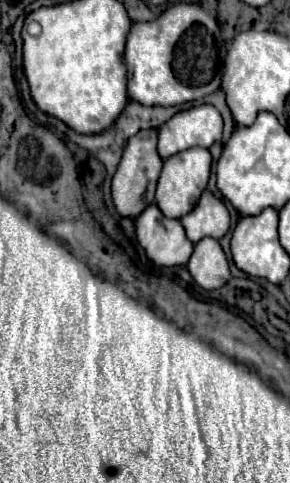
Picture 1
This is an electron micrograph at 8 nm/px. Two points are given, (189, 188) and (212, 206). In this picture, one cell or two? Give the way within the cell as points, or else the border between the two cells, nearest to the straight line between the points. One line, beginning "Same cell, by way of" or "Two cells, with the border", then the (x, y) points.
Two cells, with the border (180, 220), (196, 207), (201, 196), (207, 190)

